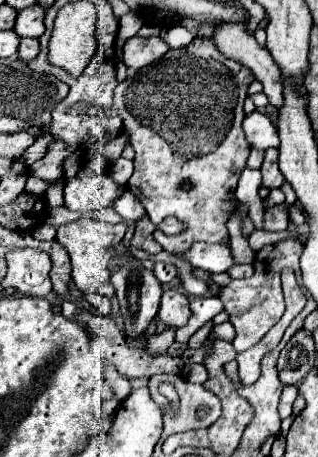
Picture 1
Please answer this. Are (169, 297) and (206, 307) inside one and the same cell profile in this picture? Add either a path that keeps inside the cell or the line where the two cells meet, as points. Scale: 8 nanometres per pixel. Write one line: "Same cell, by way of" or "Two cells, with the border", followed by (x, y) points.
Two cells, with the border (176, 329), (185, 326), (189, 322), (191, 314), (191, 310), (189, 307), (190, 297)

